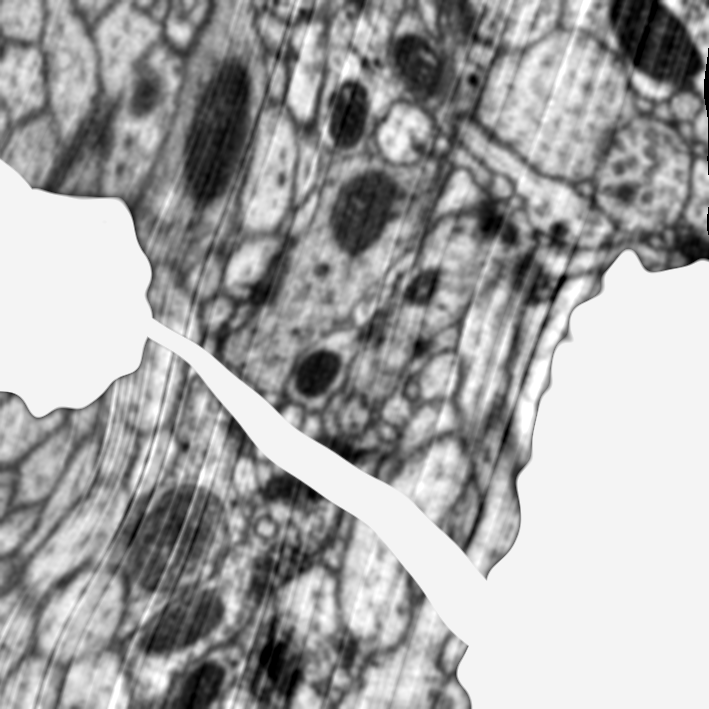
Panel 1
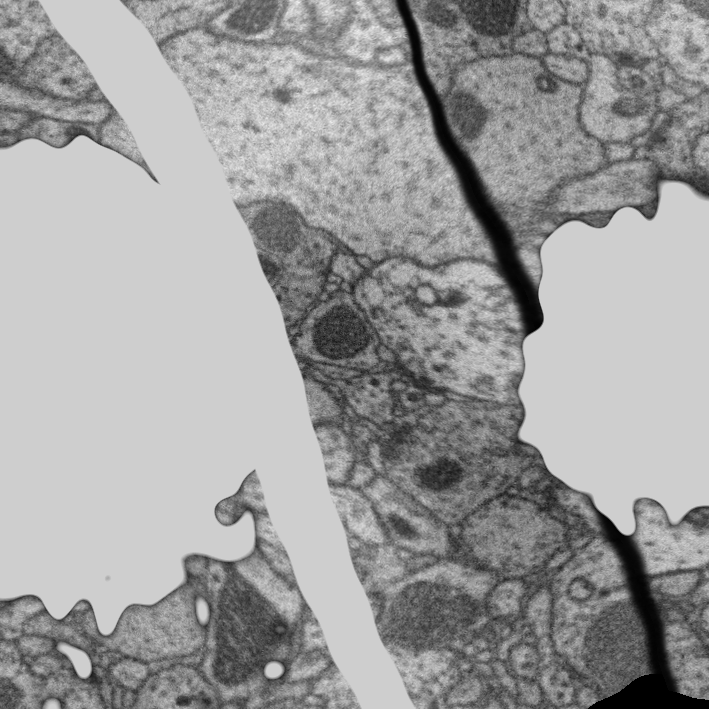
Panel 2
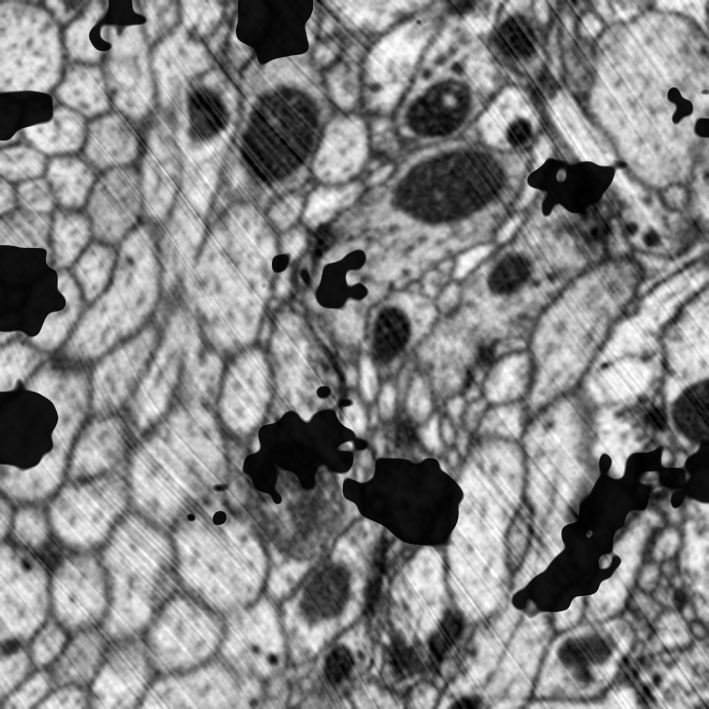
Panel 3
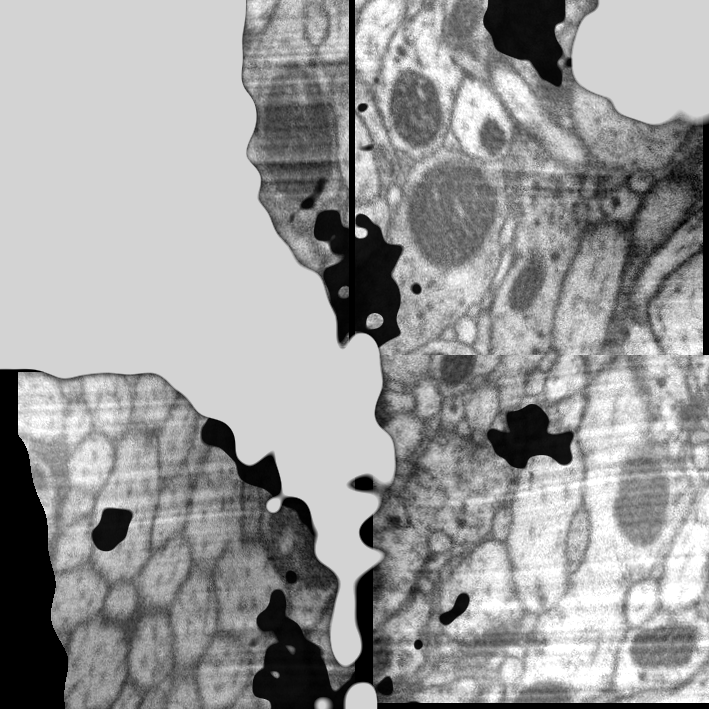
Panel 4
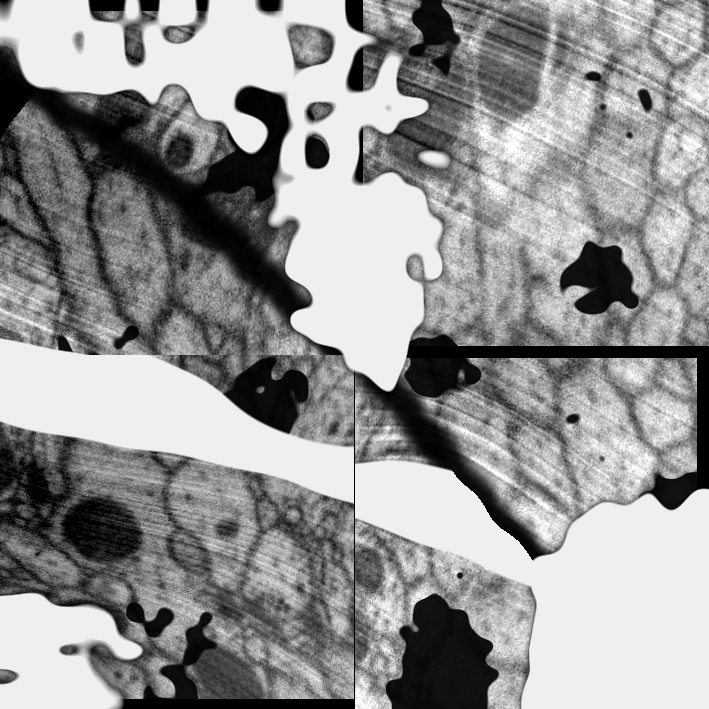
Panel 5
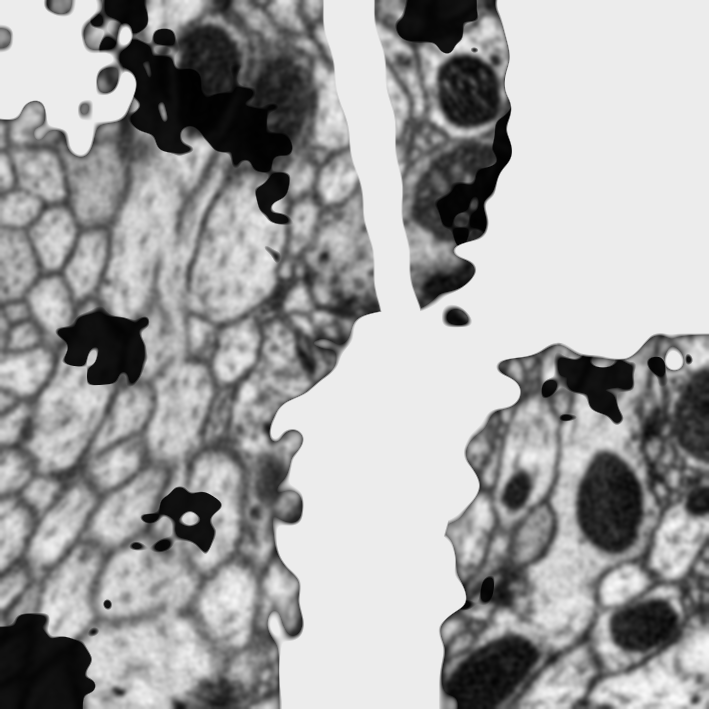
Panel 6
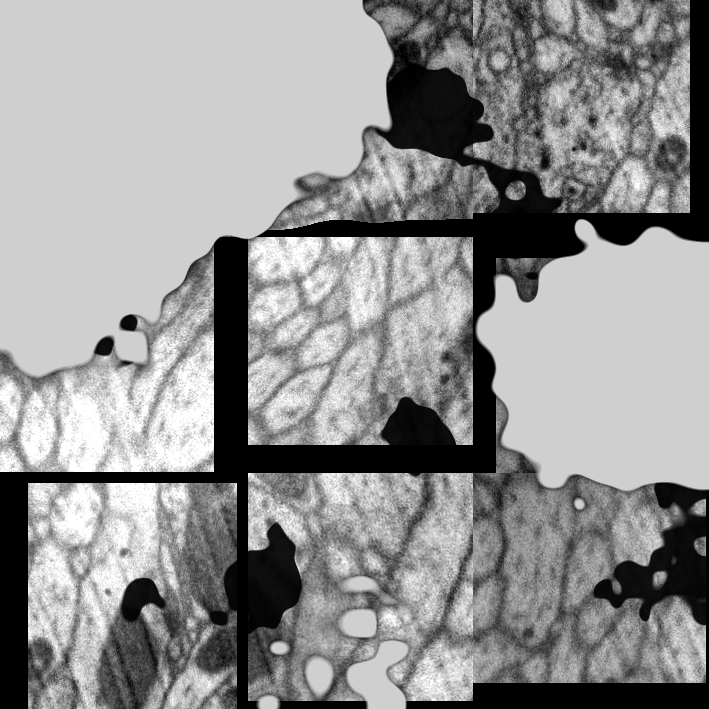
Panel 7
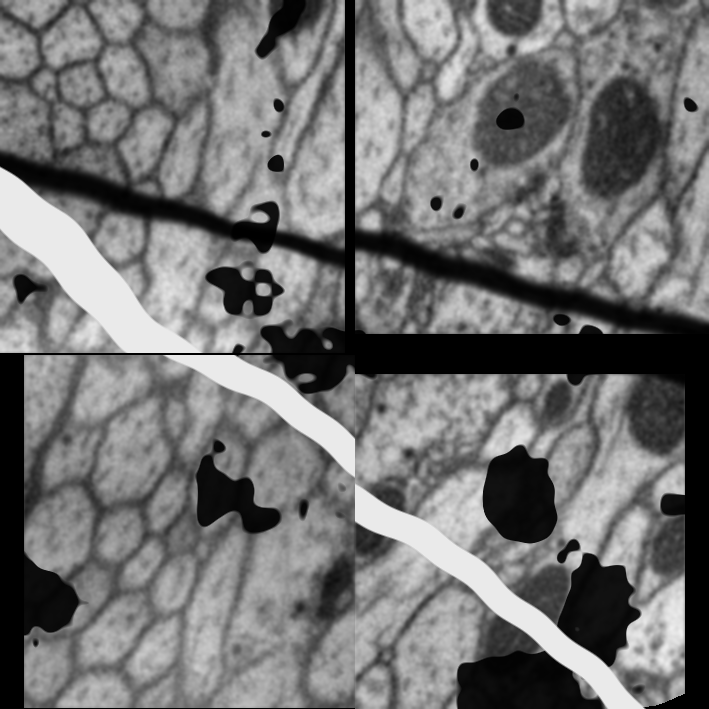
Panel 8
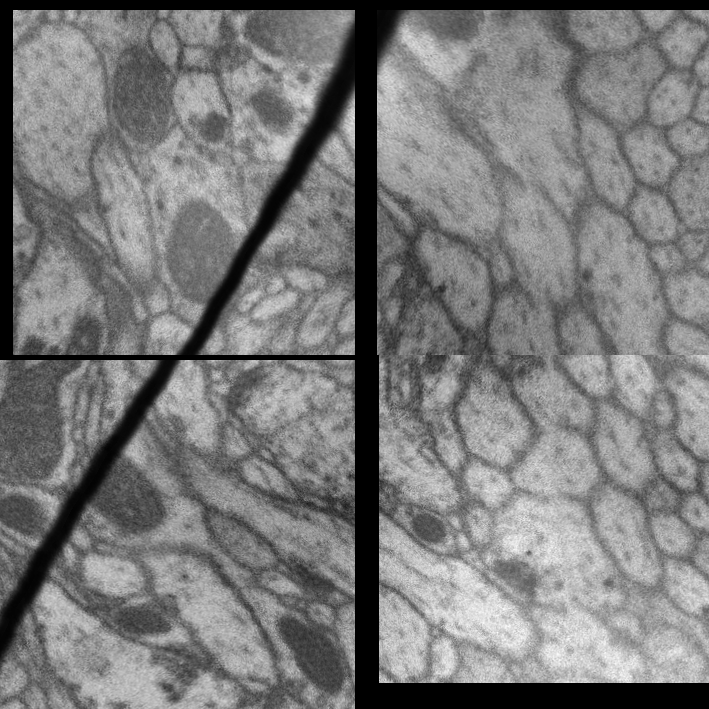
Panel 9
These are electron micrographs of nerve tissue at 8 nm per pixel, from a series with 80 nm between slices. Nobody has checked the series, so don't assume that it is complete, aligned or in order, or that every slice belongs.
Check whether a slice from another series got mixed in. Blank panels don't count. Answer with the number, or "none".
2

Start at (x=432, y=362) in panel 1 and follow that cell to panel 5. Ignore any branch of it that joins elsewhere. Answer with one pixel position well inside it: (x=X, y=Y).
(x=180, y=346)

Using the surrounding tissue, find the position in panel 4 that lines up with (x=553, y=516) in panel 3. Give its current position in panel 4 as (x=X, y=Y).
(x=611, y=509)

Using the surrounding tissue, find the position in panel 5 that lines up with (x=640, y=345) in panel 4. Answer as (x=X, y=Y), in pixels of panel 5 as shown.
(x=75, y=327)

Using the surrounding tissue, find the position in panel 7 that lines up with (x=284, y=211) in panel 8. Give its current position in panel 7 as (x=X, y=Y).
(x=149, y=449)

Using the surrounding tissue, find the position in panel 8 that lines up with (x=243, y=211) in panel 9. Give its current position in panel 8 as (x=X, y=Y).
(x=578, y=92)

